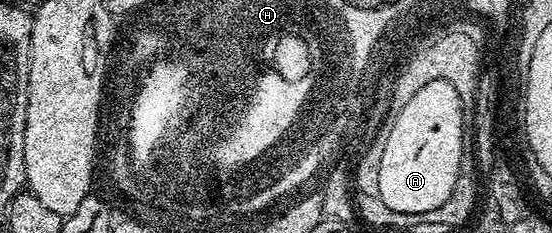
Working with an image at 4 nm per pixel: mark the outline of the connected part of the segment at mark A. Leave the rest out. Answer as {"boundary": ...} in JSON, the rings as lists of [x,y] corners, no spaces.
{"boundary":[[[447,80],[429,81],[405,101],[381,153],[379,197],[398,213],[436,211],[453,193],[463,167],[463,103]]]}

